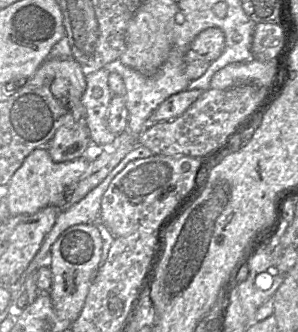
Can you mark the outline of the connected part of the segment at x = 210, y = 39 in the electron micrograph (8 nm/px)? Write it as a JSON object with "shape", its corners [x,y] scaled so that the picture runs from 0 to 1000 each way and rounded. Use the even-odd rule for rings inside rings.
{"shape":[[[728,81],[695,84],[641,127],[617,181],[628,193],[661,181],[711,187],[745,163],[752,142],[752,96]]]}

